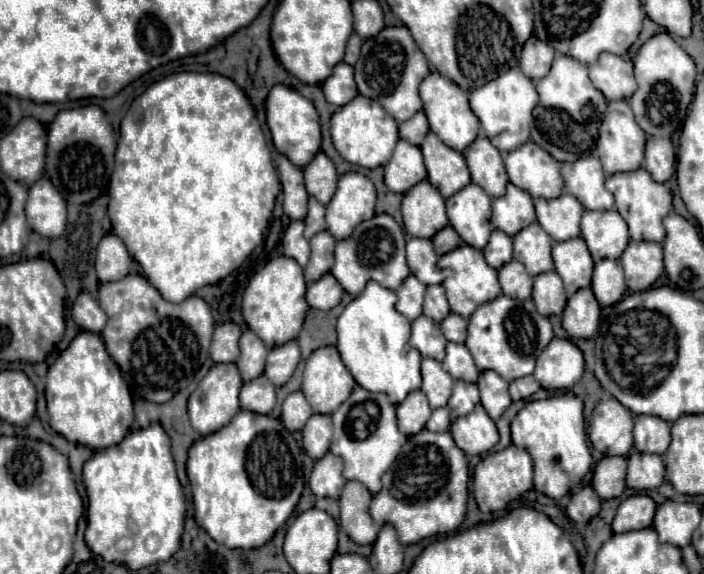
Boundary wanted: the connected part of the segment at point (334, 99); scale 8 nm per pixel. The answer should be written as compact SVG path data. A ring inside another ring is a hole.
M346 62L336 64L332 68L332 74L322 82L322 90L326 100L334 106L344 106L346 102L350 102L358 94L352 66Z

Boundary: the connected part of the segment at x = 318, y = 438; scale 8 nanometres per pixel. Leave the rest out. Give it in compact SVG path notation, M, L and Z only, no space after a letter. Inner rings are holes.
M312 414L302 428L302 444L310 458L322 458L332 438L332 418L328 414Z

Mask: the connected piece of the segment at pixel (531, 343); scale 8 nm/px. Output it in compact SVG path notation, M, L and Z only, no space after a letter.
M502 294L476 308L468 320L468 338L464 344L470 350L478 370L494 370L510 382L532 374L538 354L552 338L554 334L550 320L536 312L532 300L518 300Z

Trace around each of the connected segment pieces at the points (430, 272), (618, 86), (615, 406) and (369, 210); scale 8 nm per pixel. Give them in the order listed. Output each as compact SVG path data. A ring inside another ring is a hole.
M408 238L406 242L406 260L412 274L424 284L440 284L444 274L436 268L438 256L434 254L432 240L426 238Z
M600 54L600 58L588 66L590 80L606 96L606 100L628 100L636 90L632 62L614 54Z
M616 398L602 400L590 420L588 438L606 456L626 456L632 448L632 414Z
M346 172L338 178L338 190L326 206L328 232L334 238L346 238L358 222L374 216L376 190L374 184L360 172Z

